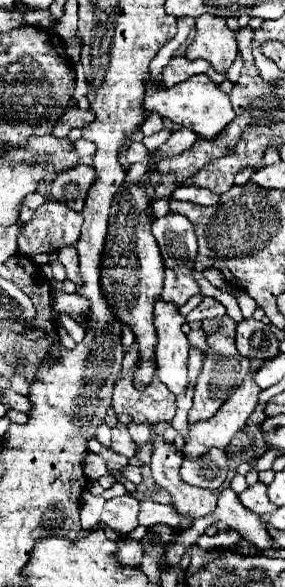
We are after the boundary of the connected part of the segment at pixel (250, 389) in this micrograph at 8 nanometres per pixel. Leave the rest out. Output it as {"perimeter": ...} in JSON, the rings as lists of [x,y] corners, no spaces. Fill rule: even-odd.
{"perimeter":[[[251,359],[251,369],[249,369],[249,373],[247,373],[243,385],[241,385],[239,389],[235,389],[235,393],[221,405],[221,409],[217,411],[217,415],[213,415],[213,419],[205,419],[205,421],[197,421],[197,423],[191,423],[191,425],[189,425],[189,437],[187,437],[187,441],[185,441],[183,449],[181,449],[187,459],[197,459],[197,457],[205,455],[205,451],[209,451],[211,447],[225,449],[225,447],[231,443],[233,435],[235,435],[239,429],[245,427],[245,421],[249,419],[249,415],[251,415],[251,413],[255,411],[255,407],[257,407],[257,395],[261,393],[261,389],[259,389],[259,387],[255,385],[255,381],[253,381],[253,375],[255,375],[257,367],[261,367],[261,365],[263,365],[261,359]]]}

